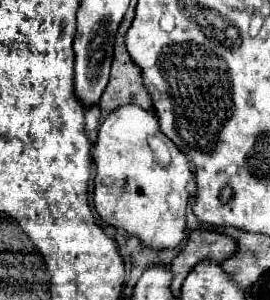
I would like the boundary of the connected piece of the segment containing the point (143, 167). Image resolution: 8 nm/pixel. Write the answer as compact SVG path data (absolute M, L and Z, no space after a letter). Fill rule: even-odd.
M123 105L113 109L113 113L109 113L99 127L97 143L93 147L93 161L93 203L101 219L117 229L125 229L129 235L139 237L145 247L179 247L185 237L185 211L189 203L187 181L191 179L191 167L189 159L177 149L177 145L159 131L155 113L139 109L139 105ZM153 137L167 145L171 157L167 165L159 161L149 145Z

